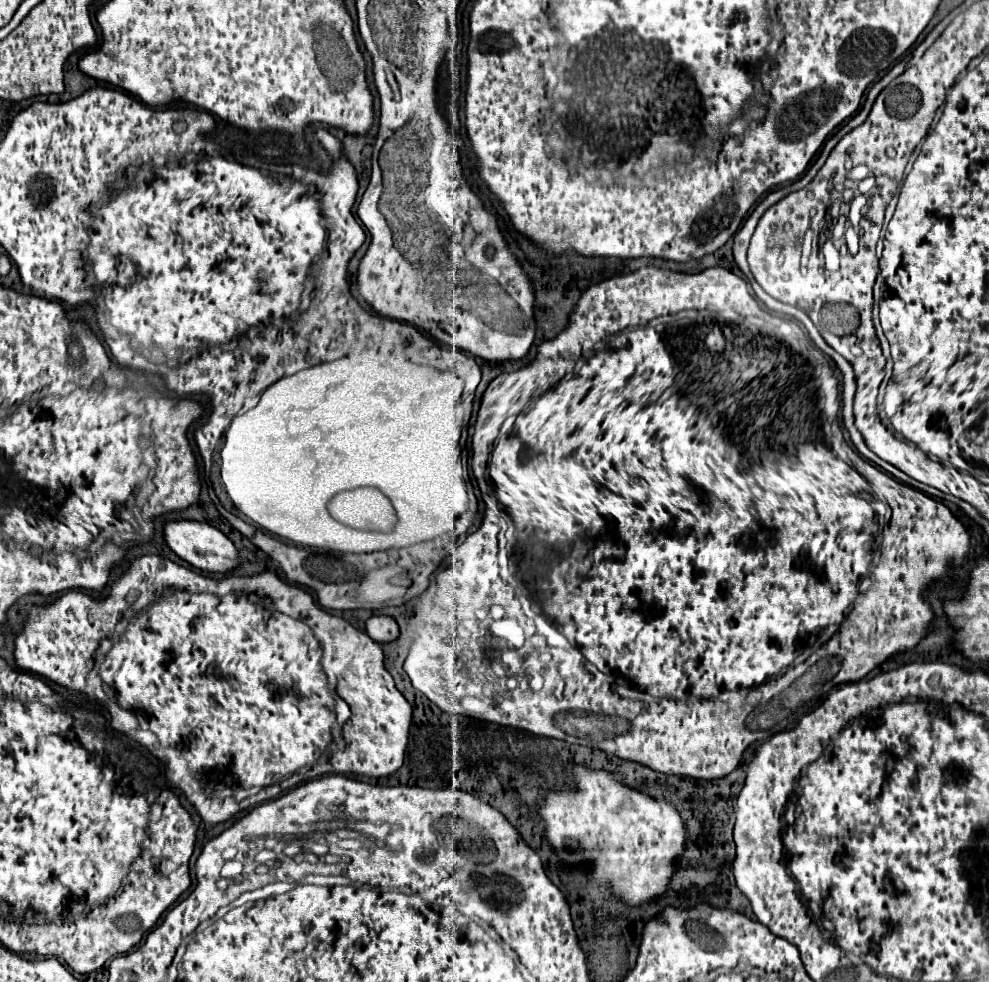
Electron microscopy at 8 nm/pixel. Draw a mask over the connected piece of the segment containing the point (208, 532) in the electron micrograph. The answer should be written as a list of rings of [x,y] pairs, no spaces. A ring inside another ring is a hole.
[[[178,520],[178,522],[168,522],[164,526],[164,538],[168,542],[168,546],[172,548],[172,552],[176,552],[182,560],[186,560],[188,564],[192,564],[198,570],[204,572],[232,572],[234,568],[240,566],[240,558],[238,558],[238,550],[232,544],[230,538],[226,538],[220,530],[208,526],[208,524],[200,524],[194,520]]]

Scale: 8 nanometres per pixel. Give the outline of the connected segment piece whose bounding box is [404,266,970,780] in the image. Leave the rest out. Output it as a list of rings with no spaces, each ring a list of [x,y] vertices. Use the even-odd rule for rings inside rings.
[[[720,266],[702,270],[702,272],[698,272],[698,274],[674,272],[674,270],[666,270],[666,268],[640,268],[640,270],[636,270],[636,272],[620,274],[620,276],[614,276],[614,278],[610,278],[610,280],[604,280],[604,282],[600,282],[600,284],[590,286],[590,288],[584,292],[584,296],[580,298],[580,302],[576,304],[576,310],[574,310],[574,314],[572,314],[570,326],[568,326],[558,338],[554,338],[554,340],[550,340],[550,342],[544,342],[544,344],[538,348],[538,356],[536,356],[536,360],[534,360],[532,364],[520,368],[518,372],[500,374],[498,378],[494,378],[494,380],[490,382],[490,386],[486,388],[486,394],[482,396],[482,406],[480,406],[480,412],[478,412],[478,418],[476,418],[476,426],[474,426],[474,436],[472,436],[472,452],[474,452],[474,454],[472,454],[472,472],[474,472],[476,480],[488,480],[488,476],[486,476],[486,474],[488,474],[488,472],[486,472],[486,460],[488,460],[488,454],[490,454],[490,450],[492,450],[492,444],[494,444],[494,440],[496,440],[496,436],[498,436],[498,432],[500,432],[500,426],[502,426],[502,422],[509,416],[518,415],[516,416],[516,422],[514,422],[512,430],[498,440],[498,444],[494,446],[494,450],[492,450],[492,454],[490,454],[490,478],[492,478],[492,482],[494,482],[494,492],[495,495],[498,496],[498,502],[504,506],[504,510],[508,512],[510,520],[514,522],[514,548],[512,548],[512,556],[510,556],[510,558],[512,558],[512,562],[516,564],[516,572],[520,572],[522,582],[526,584],[526,588],[528,588],[528,592],[530,592],[530,598],[532,598],[532,600],[542,608],[542,612],[556,624],[556,628],[560,628],[560,632],[568,638],[570,644],[568,644],[568,642],[564,640],[564,636],[562,636],[562,638],[554,640],[554,646],[548,646],[548,650],[544,650],[544,656],[540,656],[540,652],[542,652],[542,650],[538,650],[540,646],[538,646],[538,644],[532,644],[530,650],[532,650],[532,648],[534,648],[534,650],[530,652],[530,658],[524,656],[524,660],[530,662],[530,664],[526,664],[526,666],[524,666],[524,672],[518,676],[518,686],[512,688],[512,690],[508,690],[508,684],[506,684],[506,682],[508,682],[508,674],[500,674],[500,676],[494,674],[494,670],[492,670],[492,668],[494,668],[494,664],[492,664],[492,652],[490,652],[492,648],[490,648],[490,644],[482,644],[482,642],[480,642],[480,636],[478,636],[478,638],[474,638],[474,636],[458,636],[458,634],[456,634],[454,638],[450,636],[450,644],[446,642],[446,648],[440,646],[440,652],[432,652],[432,654],[430,654],[430,652],[424,652],[424,640],[416,640],[416,644],[412,644],[412,648],[410,648],[410,652],[408,652],[408,658],[406,658],[406,662],[404,662],[404,670],[408,670],[406,674],[408,674],[410,682],[412,682],[412,686],[414,686],[418,692],[422,692],[430,702],[434,702],[438,708],[442,708],[444,712],[450,712],[450,714],[452,714],[452,712],[454,712],[454,714],[464,714],[463,716],[470,716],[470,718],[476,718],[476,720],[486,720],[486,722],[494,722],[494,724],[500,724],[500,726],[512,726],[512,728],[528,730],[528,732],[532,732],[532,734],[536,734],[536,736],[558,738],[558,740],[566,740],[566,742],[570,742],[570,744],[582,744],[582,746],[598,748],[598,750],[604,750],[606,754],[614,754],[614,756],[618,756],[618,758],[622,758],[622,760],[638,762],[638,764],[648,766],[648,768],[652,768],[652,770],[656,770],[656,772],[662,772],[662,774],[690,776],[690,778],[698,778],[698,780],[716,780],[716,778],[724,778],[726,774],[730,774],[732,770],[738,768],[738,764],[740,764],[740,760],[742,760],[742,754],[744,754],[744,750],[746,750],[750,744],[754,744],[754,742],[758,742],[758,740],[766,740],[768,736],[772,736],[772,734],[784,730],[786,726],[790,726],[790,716],[792,716],[792,712],[794,712],[794,722],[796,722],[796,720],[800,718],[798,712],[800,712],[800,708],[804,708],[804,704],[812,704],[812,706],[814,706],[816,700],[818,700],[824,692],[832,690],[834,686],[848,684],[848,682],[858,682],[858,680],[862,680],[868,672],[872,672],[876,666],[880,666],[884,660],[888,660],[892,654],[914,648],[914,646],[920,642],[920,638],[926,634],[926,630],[928,630],[928,626],[930,626],[930,620],[932,620],[932,616],[934,616],[932,610],[930,610],[930,606],[922,600],[924,590],[926,590],[928,584],[932,584],[932,580],[936,580],[936,578],[948,582],[948,578],[946,578],[946,574],[944,574],[944,572],[946,572],[944,564],[946,564],[946,562],[958,562],[958,564],[964,562],[964,556],[966,556],[966,552],[968,552],[968,548],[970,548],[970,538],[968,538],[968,532],[964,530],[964,526],[952,516],[952,512],[948,510],[948,507],[944,506],[942,502],[936,502],[934,498],[930,498],[930,496],[920,492],[920,490],[914,490],[912,486],[902,484],[902,482],[894,480],[892,476],[888,476],[886,472],[874,468],[874,466],[872,466],[870,462],[866,462],[856,450],[850,448],[850,446],[846,446],[845,441],[843,441],[842,444],[836,444],[836,446],[842,446],[842,448],[830,446],[826,438],[826,434],[828,434],[826,430],[827,428],[833,429],[833,423],[836,422],[837,414],[840,410],[840,400],[838,400],[839,382],[834,376],[829,358],[818,348],[814,350],[814,345],[810,334],[808,334],[808,328],[806,328],[800,320],[796,320],[796,318],[792,318],[792,316],[788,316],[788,314],[780,314],[780,312],[768,310],[768,306],[766,306],[764,302],[757,300],[751,295],[747,283],[744,282],[740,276],[736,276],[736,274],[732,274],[730,270],[720,268]],[[664,314],[676,314],[676,316],[666,318],[666,320],[652,320],[652,318],[658,318],[658,316],[664,316]],[[614,332],[620,336],[620,342],[618,342],[620,346],[616,346],[616,344],[612,342],[612,336],[610,336],[610,334],[614,334]],[[758,335],[771,337],[768,338],[768,340],[772,340],[772,342],[764,342],[762,348],[756,350],[756,336]],[[572,338],[602,338],[604,344],[596,344],[596,348],[592,348],[592,356],[584,356],[584,360],[580,360],[580,348],[576,348],[576,344],[572,344]],[[538,390],[540,390],[540,392],[546,390],[546,392],[544,392],[542,396],[538,396],[536,400],[532,400]],[[844,461],[852,464],[868,482],[866,482],[850,464],[846,464]],[[876,498],[892,508],[892,518],[890,518],[889,523],[882,529],[882,542],[878,550],[876,550],[876,538],[878,538],[880,528],[878,528],[878,514],[876,514],[876,506],[878,506],[878,504],[876,504],[876,502],[878,502]],[[874,550],[876,550],[876,560],[874,560],[874,566],[872,566],[870,588],[860,594],[860,600],[856,600],[856,604],[852,606],[852,610],[844,616],[844,610],[846,610],[846,608],[854,602],[854,598],[858,596],[860,578],[868,574],[868,566],[870,566],[870,562],[872,562]],[[838,624],[840,624],[838,632],[836,632],[834,636],[830,636],[830,640],[828,640],[822,648],[816,648],[814,654],[812,654],[810,658],[806,658],[802,664],[792,666],[792,668],[788,666],[788,664],[792,664],[792,660],[800,660],[798,656],[804,652],[804,648],[806,648],[808,644],[812,644],[812,640],[814,640],[816,636],[820,636],[820,632],[824,632],[824,630],[830,628],[830,626],[838,626]],[[896,624],[900,624],[900,628],[904,628],[904,632],[892,632],[892,628],[896,628]],[[822,658],[838,658],[840,668],[838,668],[838,672],[836,672],[832,678],[828,678],[828,680],[822,682],[822,688],[820,688],[816,694],[814,694],[814,690],[812,690],[812,692],[810,692],[810,698],[808,698],[808,700],[804,698],[804,704],[802,704],[802,698],[796,698],[796,694],[802,694],[802,690],[800,690],[800,692],[794,690],[794,684],[792,684],[792,682],[794,682],[798,676],[802,678],[802,674],[804,674],[808,668],[812,668],[814,664],[818,664]],[[604,672],[608,672],[608,676],[614,674],[616,684],[628,684],[630,688],[640,690],[640,692],[654,692],[654,698],[656,698],[658,702],[646,704],[646,702],[634,702],[634,700],[630,700],[630,698],[622,698],[622,696],[618,694],[616,686],[608,680],[608,676],[606,676]],[[758,706],[768,708],[768,710],[772,712],[772,716],[758,716]],[[578,710],[586,710],[586,712],[580,712],[580,718],[582,718],[582,720],[578,720],[578,714],[576,714],[574,724],[566,724],[566,726],[556,726],[556,724],[554,724],[554,718],[556,718],[560,712],[578,712]],[[608,718],[624,720],[624,722],[628,724],[626,730],[620,730],[618,734],[608,734],[608,732],[614,730],[612,726],[604,726],[604,722],[606,722]]]

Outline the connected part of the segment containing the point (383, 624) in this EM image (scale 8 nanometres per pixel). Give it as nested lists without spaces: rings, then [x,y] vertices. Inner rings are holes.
[[[372,616],[366,622],[366,634],[378,644],[386,644],[398,638],[398,624],[390,616]]]

